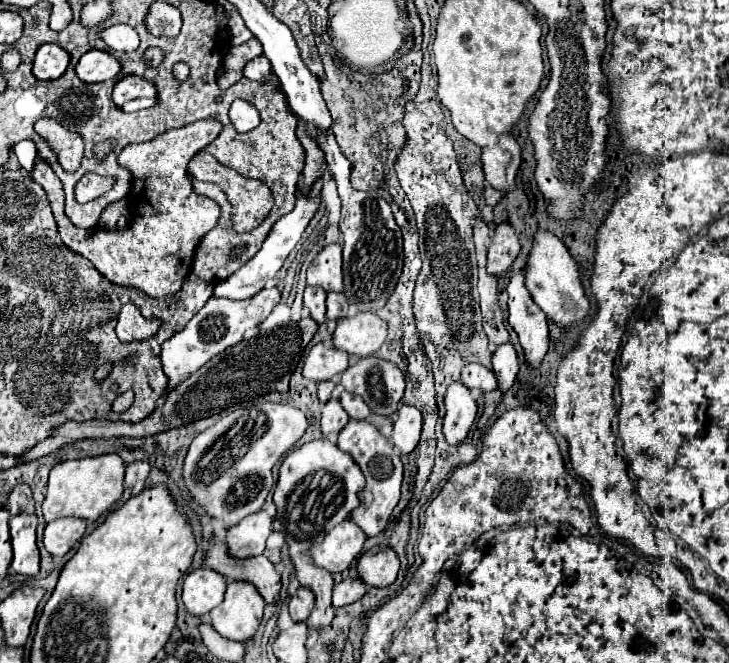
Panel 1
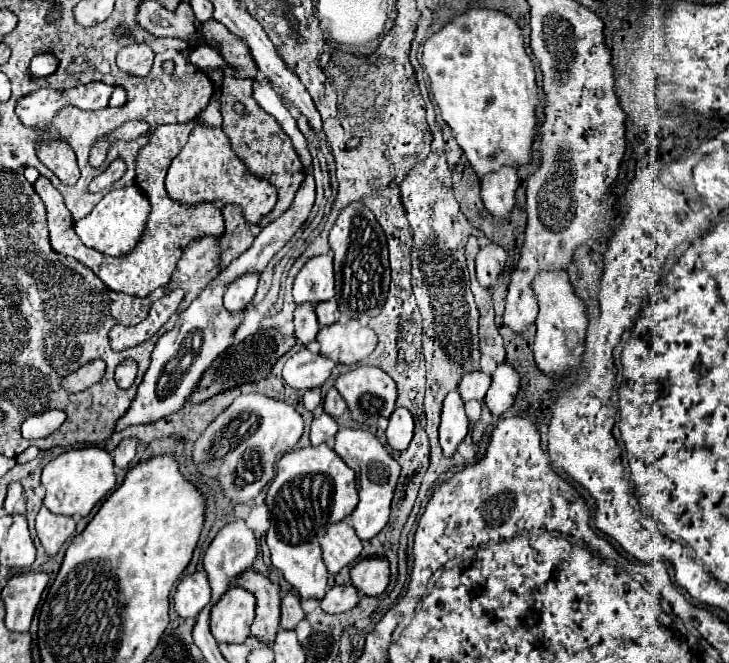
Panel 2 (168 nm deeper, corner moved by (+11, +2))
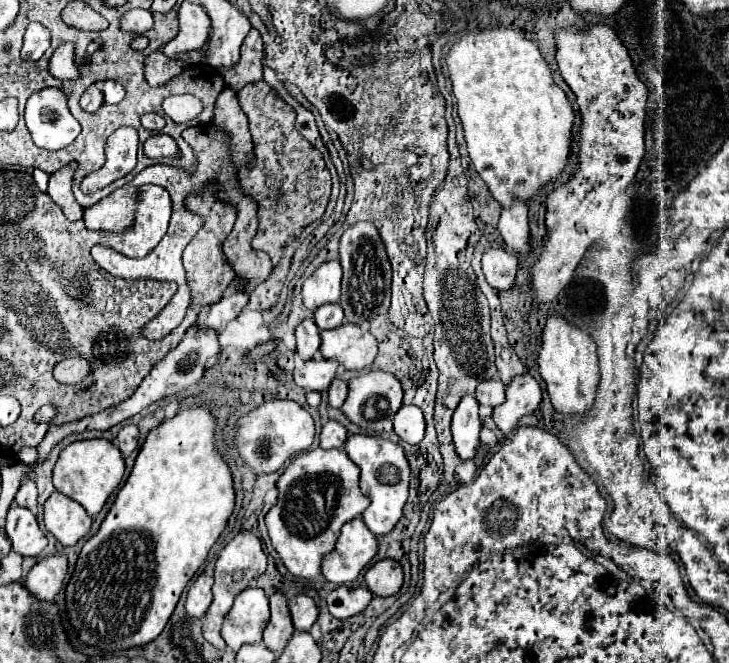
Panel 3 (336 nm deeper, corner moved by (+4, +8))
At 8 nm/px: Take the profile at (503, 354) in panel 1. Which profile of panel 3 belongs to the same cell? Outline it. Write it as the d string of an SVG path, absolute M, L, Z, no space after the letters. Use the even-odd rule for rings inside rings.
M529 373L517 375L507 385L505 401L493 409L493 421L505 435L509 435L523 415L529 415L537 409L539 401L541 401L539 383Z

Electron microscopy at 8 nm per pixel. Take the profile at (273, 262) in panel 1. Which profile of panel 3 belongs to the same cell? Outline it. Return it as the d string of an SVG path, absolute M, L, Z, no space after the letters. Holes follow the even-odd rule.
M241 289L241 291L235 291L233 295L223 297L221 301L213 303L207 319L201 321L201 325L203 325L203 327L213 327L213 329L217 329L217 331L221 333L221 331L225 329L225 325L227 325L231 319L235 319L235 317L243 311L243 307L245 307L247 303L249 303L249 293L243 291L243 289Z

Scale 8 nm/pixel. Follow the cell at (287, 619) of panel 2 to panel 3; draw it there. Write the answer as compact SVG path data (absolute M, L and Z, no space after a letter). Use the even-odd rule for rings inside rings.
M295 595L289 599L289 611L297 631L309 631L317 619L315 601L307 595Z

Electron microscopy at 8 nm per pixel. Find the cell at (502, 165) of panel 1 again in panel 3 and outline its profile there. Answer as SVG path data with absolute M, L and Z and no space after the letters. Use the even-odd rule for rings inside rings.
M513 201L511 207L501 209L499 225L501 237L509 247L513 247L519 253L529 251L529 225L527 225L527 205L525 201Z

